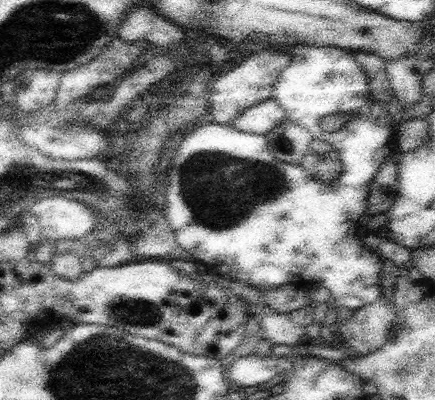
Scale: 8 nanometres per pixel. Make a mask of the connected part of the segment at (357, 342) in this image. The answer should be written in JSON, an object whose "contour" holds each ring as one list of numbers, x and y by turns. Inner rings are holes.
{"contour":[[381,298,368,306,360,307,345,324,337,319,333,329,341,333,349,352,365,357,385,345,395,319,392,301,392,298,389,301]]}

